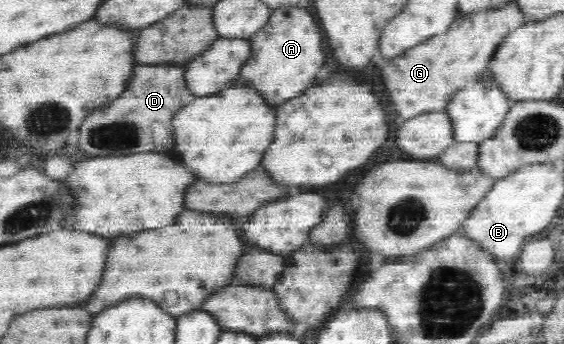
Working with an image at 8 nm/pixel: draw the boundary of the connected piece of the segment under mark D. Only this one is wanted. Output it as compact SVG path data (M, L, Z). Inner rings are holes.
M134 64L132 72L129 73L128 76L128 84L126 84L126 90L124 92L120 92L120 96L116 96L116 100L112 100L112 102L108 102L108 104L104 104L104 106L100 106L100 108L96 108L90 116L86 117L86 120L82 122L82 126L80 126L80 140L78 140L78 148L82 150L82 152L86 152L88 156L130 156L130 154L136 154L136 152L154 152L154 148L158 148L160 153L168 153L162 152L162 148L164 150L170 150L169 146L172 145L173 140L173 132L172 127L170 126L170 118L172 118L172 114L176 112L179 108L182 108L185 104L188 104L186 100L192 100L195 97L186 87L184 86L184 75L181 74L182 68L178 68L178 65L167 64L167 65L138 65Z

